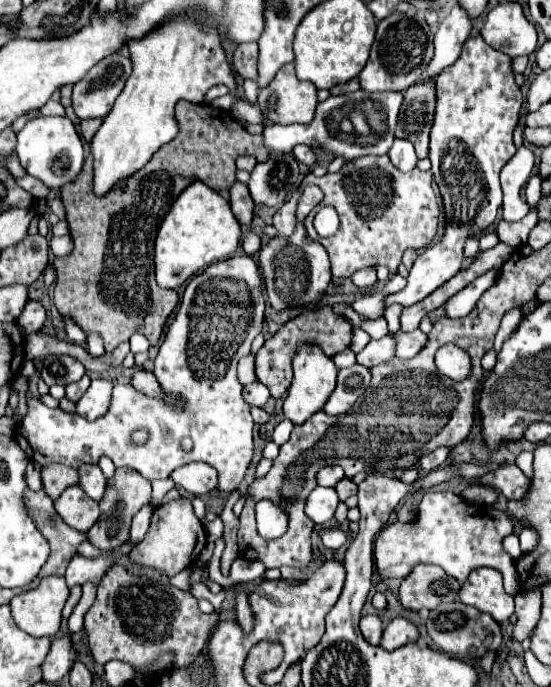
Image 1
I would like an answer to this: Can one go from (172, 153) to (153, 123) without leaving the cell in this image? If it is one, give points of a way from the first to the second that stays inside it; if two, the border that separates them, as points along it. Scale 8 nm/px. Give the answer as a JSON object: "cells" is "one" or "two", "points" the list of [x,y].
{"cells":"two","points":[[137,171],[144,168],[144,165],[151,160],[159,148],[170,144],[180,134],[180,124],[175,118],[174,109],[179,100],[185,100]]}

